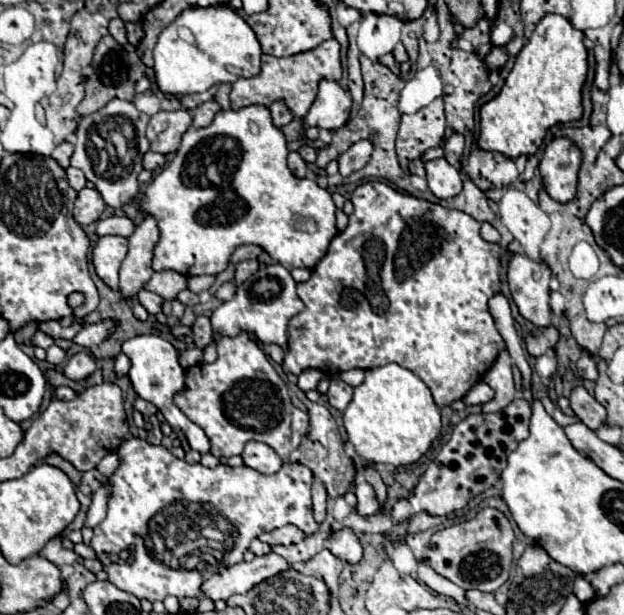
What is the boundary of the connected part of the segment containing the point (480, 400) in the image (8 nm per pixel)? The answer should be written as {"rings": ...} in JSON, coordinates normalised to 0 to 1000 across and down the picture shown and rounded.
{"rings":[[[766,621],[740,650],[744,657],[776,657],[792,647],[792,634],[779,621]]]}

